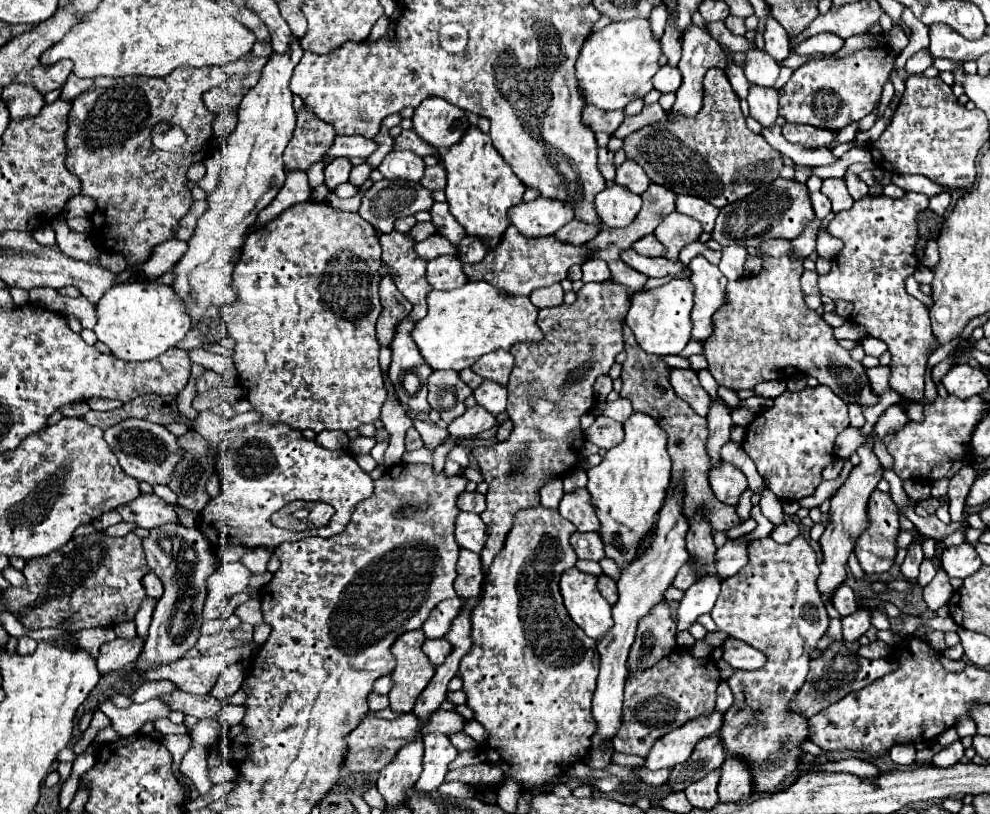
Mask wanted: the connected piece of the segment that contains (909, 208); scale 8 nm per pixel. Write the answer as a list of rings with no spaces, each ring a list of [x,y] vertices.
[[[906,193],[904,199],[866,195],[826,225],[828,233],[844,241],[844,249],[832,259],[830,273],[818,279],[820,293],[830,299],[852,303],[850,319],[864,327],[870,337],[882,339],[892,353],[890,385],[908,399],[922,401],[924,369],[928,349],[934,345],[928,307],[904,289],[904,279],[918,267],[914,245],[918,237],[918,215],[926,211],[928,195]]]

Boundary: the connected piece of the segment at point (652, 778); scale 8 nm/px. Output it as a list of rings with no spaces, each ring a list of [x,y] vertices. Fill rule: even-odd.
[[[630,767],[630,771],[634,773],[636,771],[636,775],[644,781],[644,783],[648,783],[648,785],[662,785],[662,783],[666,783],[666,779],[668,779],[668,775],[670,775],[670,771],[668,769],[658,769],[658,771],[650,771],[650,769],[646,769],[646,767]]]

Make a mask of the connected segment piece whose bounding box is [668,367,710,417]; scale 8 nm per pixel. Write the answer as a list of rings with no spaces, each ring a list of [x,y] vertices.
[[[670,367],[668,371],[670,371],[670,385],[676,391],[676,395],[680,399],[684,399],[698,415],[706,417],[708,405],[710,405],[710,395],[700,385],[696,371],[680,369],[680,367]]]

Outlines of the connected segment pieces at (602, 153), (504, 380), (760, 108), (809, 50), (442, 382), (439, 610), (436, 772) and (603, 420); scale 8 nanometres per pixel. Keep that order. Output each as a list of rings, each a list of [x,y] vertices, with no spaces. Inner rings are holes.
[[[600,149],[598,151],[598,169],[604,175],[606,181],[614,179],[616,167],[614,167],[614,153],[610,149]]]
[[[492,351],[492,353],[484,355],[484,357],[480,357],[472,365],[472,369],[478,375],[482,375],[484,379],[496,381],[502,387],[508,385],[508,377],[512,373],[512,367],[514,367],[514,357],[508,351]]]
[[[750,83],[748,89],[748,105],[750,105],[750,115],[760,121],[764,127],[774,125],[778,117],[778,91],[770,87],[760,87],[756,83]]]
[[[818,33],[814,37],[808,37],[806,41],[802,41],[800,45],[794,47],[794,51],[798,55],[812,55],[812,53],[834,53],[838,49],[842,49],[844,39],[832,33]]]
[[[434,371],[428,379],[428,403],[446,423],[466,411],[464,401],[470,395],[472,389],[460,379],[458,371]]]
[[[446,599],[444,603],[438,603],[436,609],[432,609],[432,613],[428,615],[426,623],[422,625],[422,631],[428,639],[440,639],[444,637],[444,633],[448,631],[452,619],[458,615],[462,607],[462,599]]]
[[[432,733],[426,735],[422,741],[424,741],[424,771],[416,783],[414,795],[426,795],[436,791],[442,785],[444,775],[448,773],[450,761],[454,761],[454,757],[458,755],[458,751],[448,743],[446,735]]]
[[[598,415],[596,421],[592,423],[592,427],[584,433],[588,441],[596,443],[602,449],[612,449],[616,443],[620,443],[620,439],[624,437],[622,431],[622,423],[606,417],[606,415]]]

